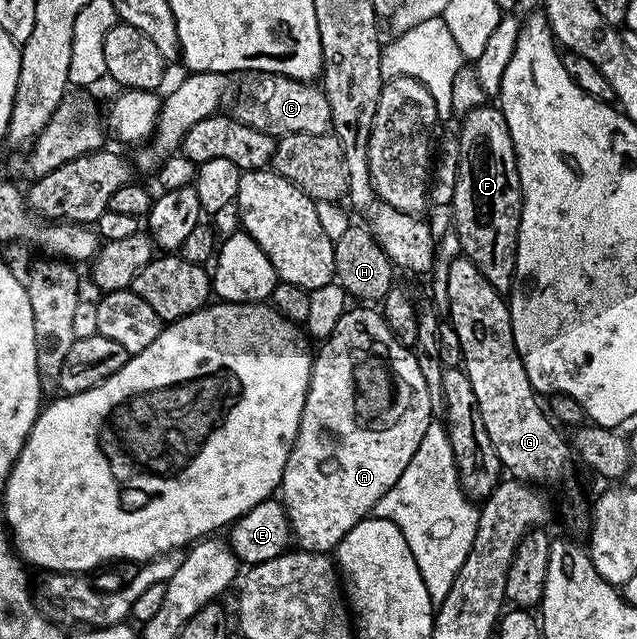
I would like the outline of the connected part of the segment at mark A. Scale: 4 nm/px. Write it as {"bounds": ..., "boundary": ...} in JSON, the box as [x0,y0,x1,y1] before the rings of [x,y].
{"bounds":[281,308,433,554],"boundary":[[[348,308],[341,319],[337,319],[333,335],[318,348],[319,353],[317,349],[311,362],[309,391],[301,411],[299,434],[285,463],[281,500],[291,520],[294,544],[305,553],[330,554],[341,539],[374,510],[385,491],[401,479],[405,467],[409,467],[409,459],[417,455],[421,438],[433,423],[433,410],[429,387],[425,387],[414,352],[389,331],[378,308]]]}

